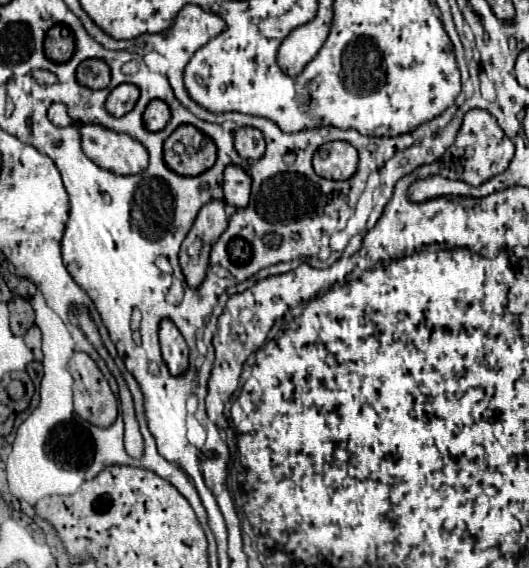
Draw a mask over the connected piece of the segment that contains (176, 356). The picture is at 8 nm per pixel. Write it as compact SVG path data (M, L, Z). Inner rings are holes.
M168 318L160 322L160 346L162 346L162 358L168 364L170 374L172 376L182 374L188 368L188 346L176 324Z

